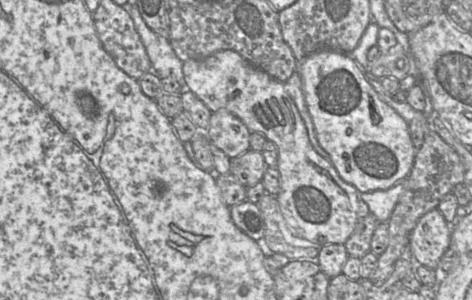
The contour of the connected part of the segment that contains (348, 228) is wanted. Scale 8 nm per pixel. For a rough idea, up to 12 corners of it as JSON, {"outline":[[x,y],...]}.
{"outline":[[234,50],[186,89],[278,149],[290,232],[345,244],[360,192],[312,146],[284,82]]}

